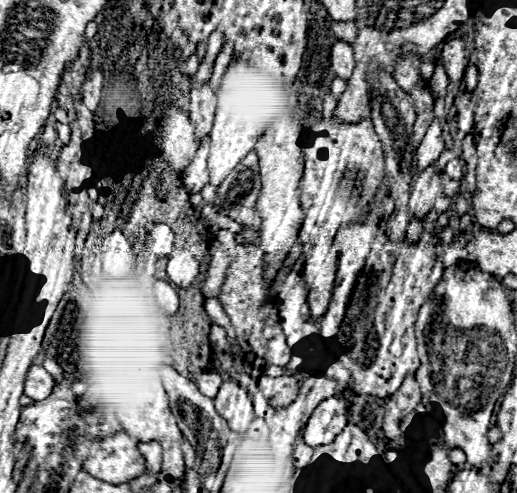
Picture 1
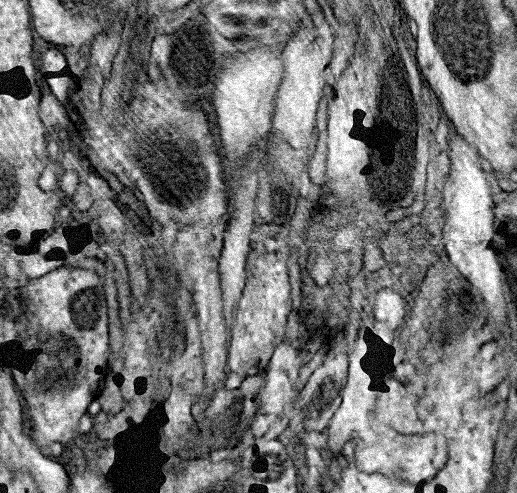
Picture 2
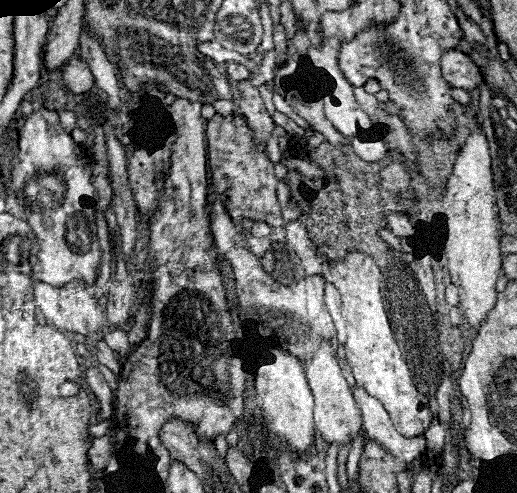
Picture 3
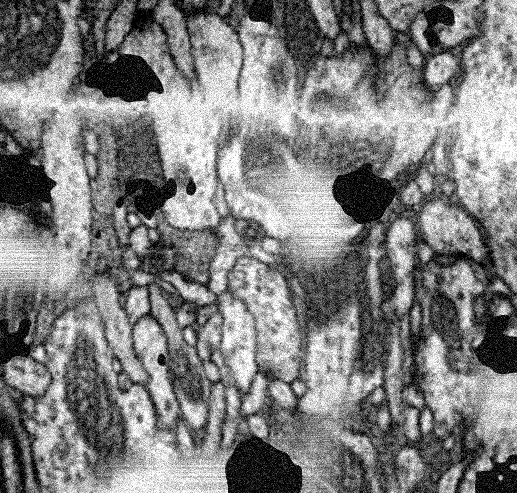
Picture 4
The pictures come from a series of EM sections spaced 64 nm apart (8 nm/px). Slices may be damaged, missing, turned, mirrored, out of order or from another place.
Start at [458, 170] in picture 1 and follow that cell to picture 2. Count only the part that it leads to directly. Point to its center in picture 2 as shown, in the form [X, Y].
[68, 180]

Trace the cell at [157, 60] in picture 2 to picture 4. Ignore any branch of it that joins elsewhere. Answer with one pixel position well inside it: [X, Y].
[320, 2]

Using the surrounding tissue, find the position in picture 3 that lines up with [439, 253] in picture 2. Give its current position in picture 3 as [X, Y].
[438, 188]

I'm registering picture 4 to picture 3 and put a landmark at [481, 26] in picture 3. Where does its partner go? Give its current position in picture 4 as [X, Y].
[4, 416]

